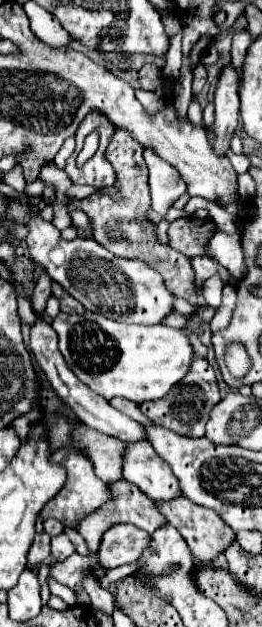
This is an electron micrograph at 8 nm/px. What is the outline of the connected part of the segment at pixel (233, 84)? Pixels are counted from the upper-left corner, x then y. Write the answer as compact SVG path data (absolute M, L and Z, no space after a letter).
M229 62L219 70L219 80L217 80L217 88L215 88L215 122L213 126L207 128L209 140L213 150L217 150L217 154L225 154L225 150L229 148L229 138L237 128L239 122L239 80L237 80L237 70L235 66Z

